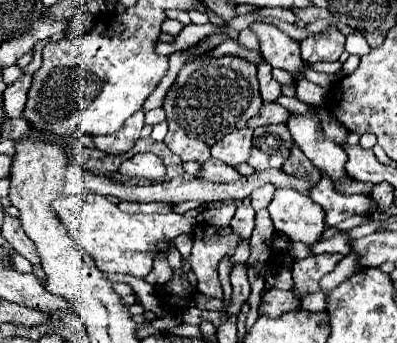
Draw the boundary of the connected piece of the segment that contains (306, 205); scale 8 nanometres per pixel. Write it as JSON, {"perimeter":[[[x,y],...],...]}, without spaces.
{"perimeter":[[[276,189],[268,211],[274,227],[292,241],[312,245],[326,229],[322,207],[296,189]]]}

